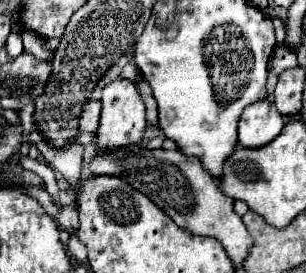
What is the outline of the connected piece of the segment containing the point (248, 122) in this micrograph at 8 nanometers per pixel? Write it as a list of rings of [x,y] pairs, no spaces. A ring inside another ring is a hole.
[[[257,100],[249,104],[239,120],[239,146],[259,148],[269,144],[283,130],[285,120],[273,102]]]

